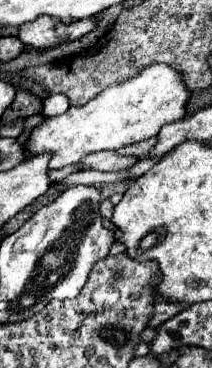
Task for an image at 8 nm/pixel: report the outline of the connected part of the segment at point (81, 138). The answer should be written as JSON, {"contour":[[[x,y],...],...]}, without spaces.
{"contour":[[[153,63],[123,83],[109,85],[103,93],[81,107],[69,107],[63,115],[49,117],[45,123],[31,131],[27,151],[43,153],[51,151],[51,169],[61,169],[81,161],[85,155],[105,149],[119,149],[129,143],[155,137],[161,125],[183,119],[187,115],[187,101],[191,91],[187,89],[183,75],[165,63]]]}

